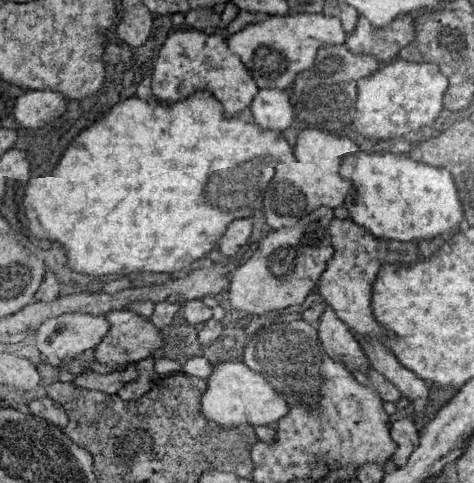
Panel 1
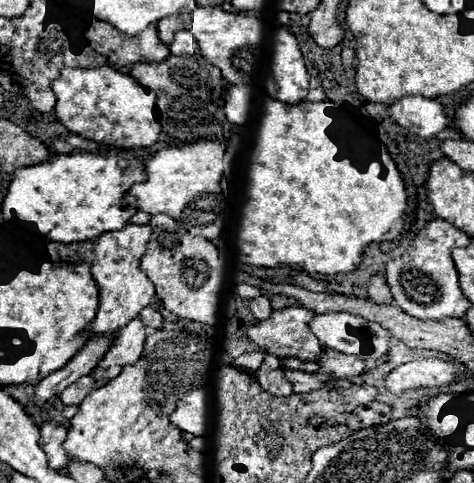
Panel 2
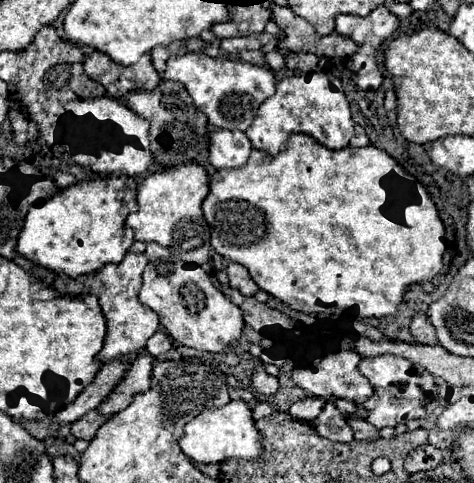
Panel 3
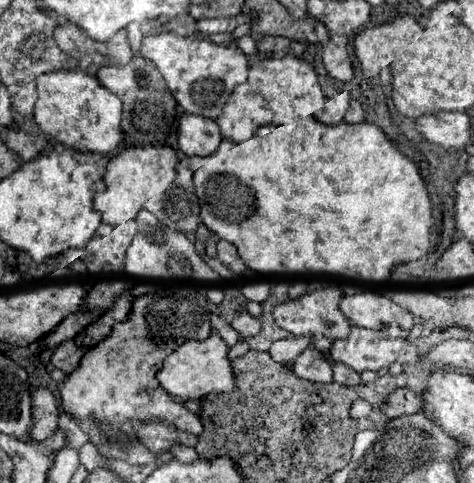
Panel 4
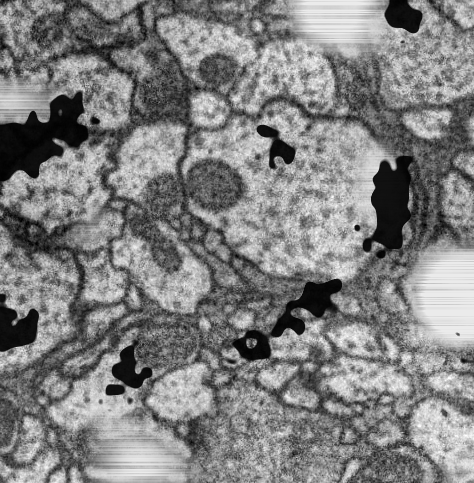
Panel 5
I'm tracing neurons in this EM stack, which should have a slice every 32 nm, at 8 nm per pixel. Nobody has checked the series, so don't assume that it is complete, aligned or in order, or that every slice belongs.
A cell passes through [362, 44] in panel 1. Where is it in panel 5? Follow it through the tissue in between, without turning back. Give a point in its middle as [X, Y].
[81, 20]

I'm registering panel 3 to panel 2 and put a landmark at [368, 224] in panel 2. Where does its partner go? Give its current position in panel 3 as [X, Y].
[412, 266]

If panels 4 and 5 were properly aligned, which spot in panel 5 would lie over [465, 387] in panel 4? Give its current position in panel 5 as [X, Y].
[454, 415]

